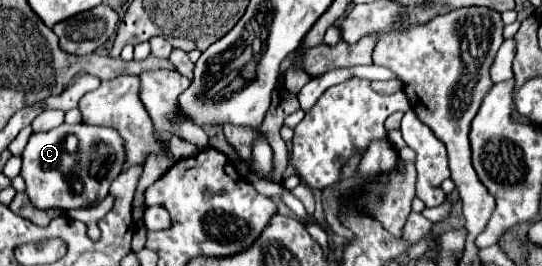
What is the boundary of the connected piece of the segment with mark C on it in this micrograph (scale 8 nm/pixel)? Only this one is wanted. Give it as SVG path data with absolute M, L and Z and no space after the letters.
M82 122L60 124L58 128L30 136L20 176L24 178L26 194L36 208L70 210L104 200L112 180L122 170L122 160L122 140L112 128L98 128Z

